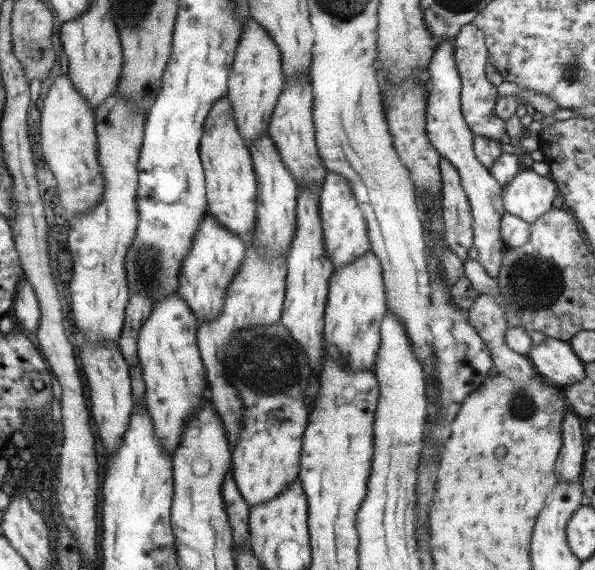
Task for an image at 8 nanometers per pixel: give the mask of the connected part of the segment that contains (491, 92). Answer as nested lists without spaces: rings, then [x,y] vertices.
[[[466,24],[453,42],[455,65],[461,78],[461,111],[474,135],[479,134],[492,140],[504,141],[506,123],[496,116],[495,106],[498,90],[488,79],[484,67],[488,64],[485,35],[474,24]]]

